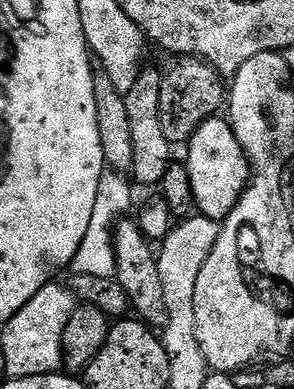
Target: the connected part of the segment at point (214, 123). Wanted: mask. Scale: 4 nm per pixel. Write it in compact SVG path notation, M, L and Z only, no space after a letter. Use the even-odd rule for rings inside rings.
M216 114L204 121L185 144L185 165L192 184L194 207L198 215L216 222L226 220L233 206L237 206L239 196L251 183L251 161L245 150L241 150L230 123L221 117L222 115Z

